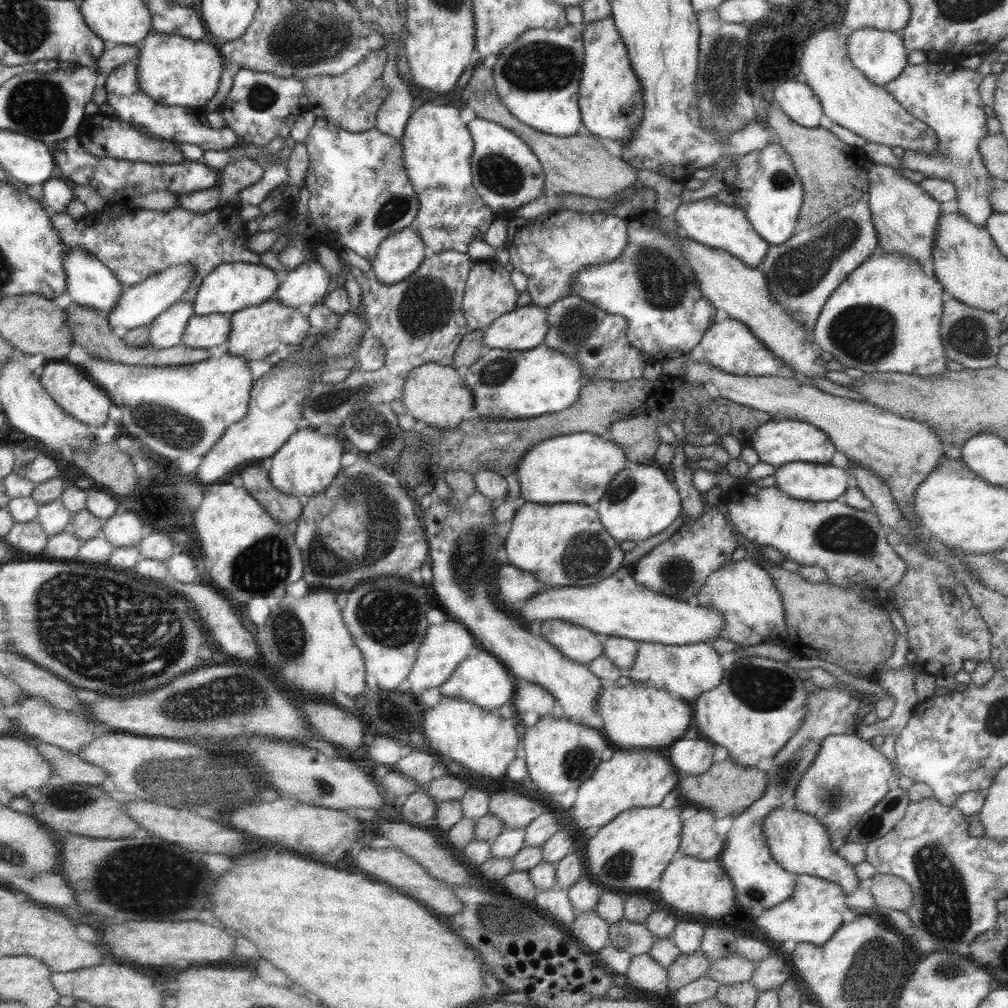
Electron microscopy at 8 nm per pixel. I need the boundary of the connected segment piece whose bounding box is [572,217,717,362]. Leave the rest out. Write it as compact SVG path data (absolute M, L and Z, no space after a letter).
M637 217L627 220L628 245L616 260L582 269L576 275L572 294L594 303L608 314L618 314L627 320L627 342L651 361L661 362L681 357L698 346L704 333L714 323L716 309L708 302L698 288L696 277L686 265L680 249L676 247L678 238L684 238L672 217L661 222L661 230L650 228L646 219Z

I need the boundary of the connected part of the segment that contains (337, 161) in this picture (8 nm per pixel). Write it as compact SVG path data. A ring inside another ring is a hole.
M318 115L303 143L309 154L309 169L305 178L305 186L311 194L309 216L318 233L328 234L344 250L352 250L371 261L386 238L413 224L419 203L404 170L403 148L397 138L384 134L376 127L350 132Z

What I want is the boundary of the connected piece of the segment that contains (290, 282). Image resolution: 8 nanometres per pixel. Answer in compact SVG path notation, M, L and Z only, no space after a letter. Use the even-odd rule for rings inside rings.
M308 260L298 269L288 272L274 297L284 306L307 315L315 304L325 298L330 282L329 273L319 263Z

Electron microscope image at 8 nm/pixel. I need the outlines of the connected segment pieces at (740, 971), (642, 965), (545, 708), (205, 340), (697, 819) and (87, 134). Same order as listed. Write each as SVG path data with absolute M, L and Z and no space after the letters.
M732 953L726 958L712 962L705 976L722 984L738 984L751 980L755 963Z
M650 953L632 956L628 970L624 974L626 979L634 988L664 994L666 992L668 979L667 969L662 968Z
M517 680L515 684L514 706L521 716L533 712L540 716L553 717L556 700L546 689L526 680Z
M220 313L194 314L186 324L181 344L196 350L220 346L228 341L230 336L230 321Z
M707 809L699 810L696 815L684 820L678 854L702 860L717 860L725 841L713 831L715 820Z
M95 114L85 115L75 137L81 142L81 147L84 150L90 151L90 154L98 158L115 158L155 165L175 165L184 159L177 143L150 138L135 129L129 122L122 122L118 118L110 118L110 116L104 114L99 114L99 117Z

